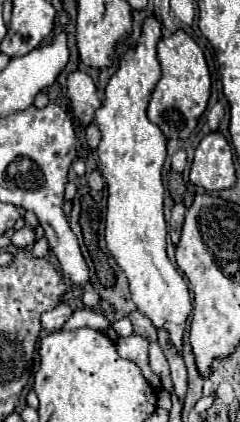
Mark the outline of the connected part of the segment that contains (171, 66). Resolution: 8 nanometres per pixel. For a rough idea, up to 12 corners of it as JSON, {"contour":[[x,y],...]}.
{"contour":[[185,31],[157,43],[147,115],[187,139],[211,95],[205,55]]}

